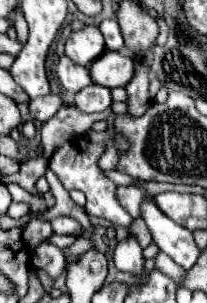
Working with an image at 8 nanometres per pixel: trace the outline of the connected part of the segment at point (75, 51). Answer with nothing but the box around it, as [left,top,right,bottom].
[65,26,105,66]

